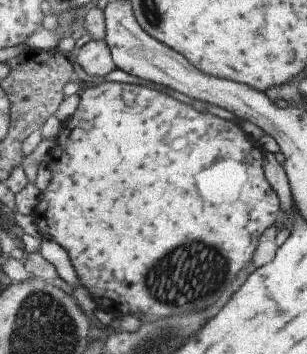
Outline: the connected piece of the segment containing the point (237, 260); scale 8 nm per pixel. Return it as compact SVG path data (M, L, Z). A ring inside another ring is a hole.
M77 78L75 80L82 88L80 93L80 101L77 107L77 113L73 115L73 119L69 123L65 123L65 127L61 126L61 133L55 141L55 145L52 147L45 160L45 165L51 171L51 180L42 192L42 202L36 207L36 214L33 215L33 221L38 226L39 233L42 237L49 240L53 240L61 245L69 255L71 264L73 265L79 285L83 286L93 297L95 297L96 303L98 303L101 309L110 312L113 317L118 318L123 314L129 315L133 313L149 313L149 315L155 315L155 317L169 317L169 315L179 315L179 313L161 313L161 307L177 307L177 311L185 311L185 313L191 313L191 311L197 311L197 309L207 309L207 307L219 307L221 305L221 297L223 297L223 291L229 289L229 285L233 283L233 279L237 277L237 273L241 271L241 267L249 265L249 261L254 256L258 237L261 236L265 230L272 228L273 223L280 216L278 197L275 190L269 185L264 173L262 172L262 153L263 149L254 142L239 126L234 125L231 120L224 120L218 118L209 112L199 113L192 106L179 102L159 91L146 88L145 86L136 86L135 84L126 84L122 82L102 81L89 85L85 81L81 81Z

